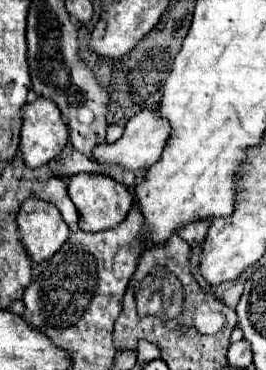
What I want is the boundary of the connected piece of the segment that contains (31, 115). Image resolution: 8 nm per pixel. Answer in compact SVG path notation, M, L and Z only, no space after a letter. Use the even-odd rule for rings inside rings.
M36 99L24 107L20 151L30 169L48 165L68 145L68 127L50 99Z

